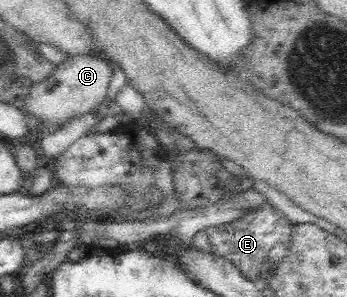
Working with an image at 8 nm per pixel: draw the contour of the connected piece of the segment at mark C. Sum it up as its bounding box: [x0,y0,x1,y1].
[24,53,112,126]

